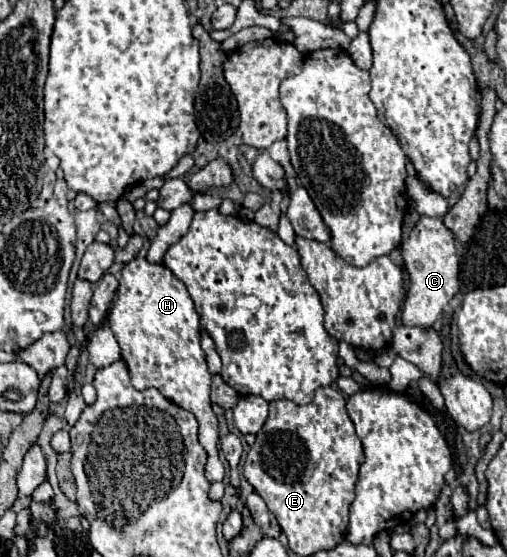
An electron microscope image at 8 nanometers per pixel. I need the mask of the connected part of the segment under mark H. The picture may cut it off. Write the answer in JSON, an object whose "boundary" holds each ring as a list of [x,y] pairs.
{"boundary":[[[134,259],[130,261],[124,269],[122,269],[122,279],[120,279],[120,287],[118,287],[118,295],[116,301],[110,309],[110,319],[108,325],[112,329],[112,333],[116,335],[120,347],[122,347],[122,359],[128,365],[130,371],[130,379],[132,385],[138,391],[144,389],[158,389],[166,399],[174,401],[176,405],[180,405],[182,409],[190,411],[196,415],[198,423],[200,423],[200,443],[208,453],[208,463],[206,463],[206,479],[210,483],[222,481],[224,479],[224,465],[218,459],[218,449],[216,449],[216,441],[218,441],[218,421],[216,415],[212,413],[210,407],[210,373],[206,369],[206,357],[204,351],[200,347],[200,319],[198,313],[194,309],[194,303],[184,287],[184,283],[164,265],[160,263],[148,263],[146,259]]]}

